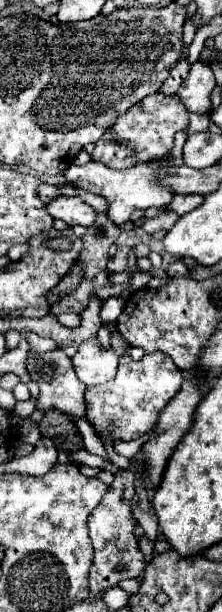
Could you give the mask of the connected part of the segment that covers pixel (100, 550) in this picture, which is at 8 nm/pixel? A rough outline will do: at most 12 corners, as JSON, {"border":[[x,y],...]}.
{"border":[[142,466],[114,476],[88,518],[90,592],[136,578],[144,556],[130,500]]}

